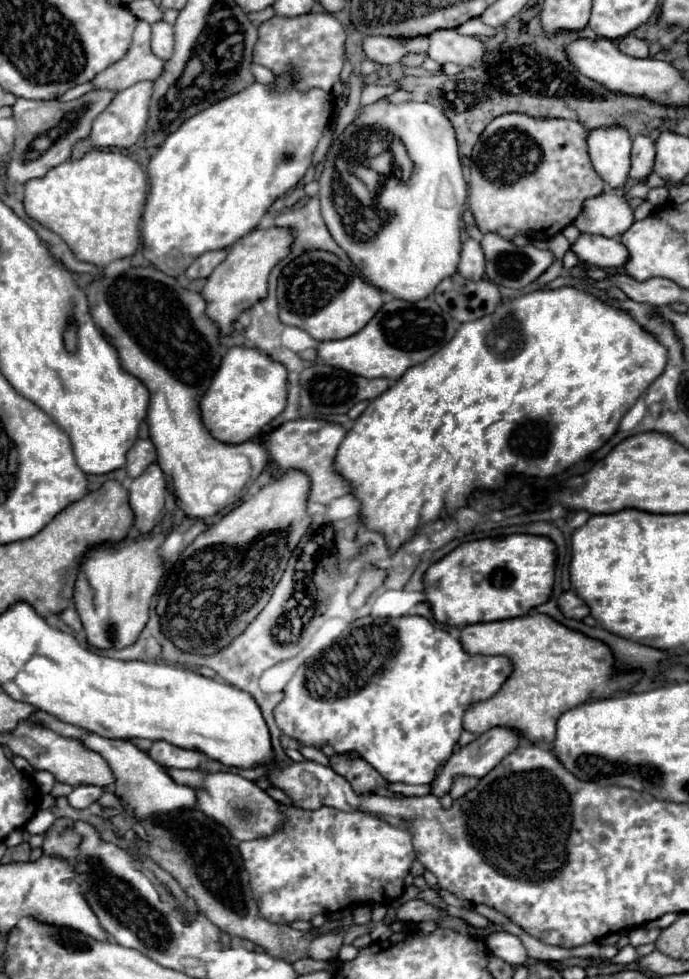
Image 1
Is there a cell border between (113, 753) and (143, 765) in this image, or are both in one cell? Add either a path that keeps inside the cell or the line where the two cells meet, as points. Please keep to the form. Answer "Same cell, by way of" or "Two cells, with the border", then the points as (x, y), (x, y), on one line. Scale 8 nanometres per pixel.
Same cell, by way of (128, 760)

